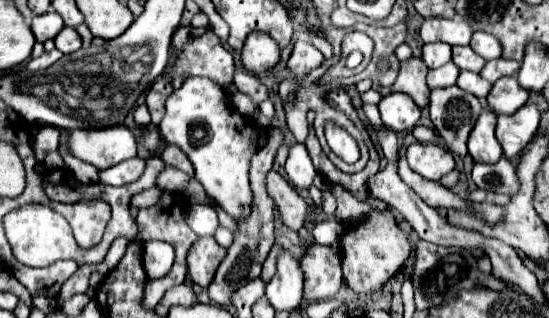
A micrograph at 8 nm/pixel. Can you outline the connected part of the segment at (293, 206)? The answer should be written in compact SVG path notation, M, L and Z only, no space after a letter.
M276 170L266 174L266 192L274 200L284 226L290 230L300 230L306 224L308 214L304 198Z

